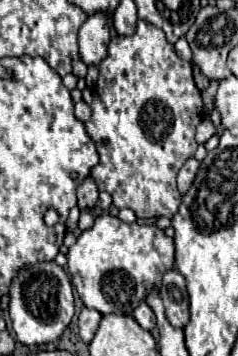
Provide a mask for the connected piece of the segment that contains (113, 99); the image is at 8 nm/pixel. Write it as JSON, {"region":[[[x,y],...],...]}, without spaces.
{"region":[[[137,21],[137,29],[131,37],[115,35],[111,39],[107,57],[99,63],[99,81],[93,91],[91,111],[93,115],[85,123],[85,129],[99,153],[99,165],[91,169],[91,177],[99,191],[107,191],[113,197],[115,207],[129,207],[137,217],[171,219],[181,205],[181,193],[177,191],[175,179],[185,161],[197,151],[195,129],[205,115],[201,91],[193,81],[191,63],[177,57],[173,45],[163,37],[159,27]]]}

